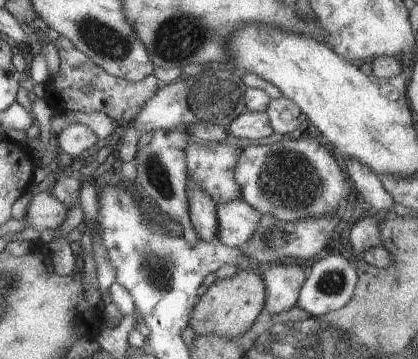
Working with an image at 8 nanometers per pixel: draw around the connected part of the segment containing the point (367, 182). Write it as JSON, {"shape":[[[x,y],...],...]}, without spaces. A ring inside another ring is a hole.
{"shape":[[[345,160],[348,166],[346,174],[350,177],[356,192],[361,198],[370,204],[374,212],[381,210],[390,211],[395,201],[392,196],[384,189],[381,178],[372,173],[367,165],[361,164],[358,160]]]}

